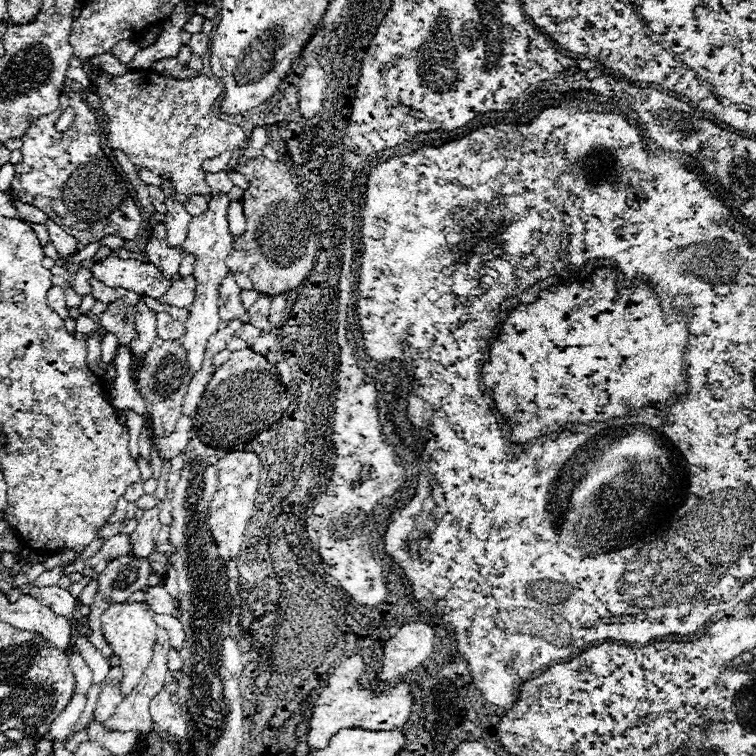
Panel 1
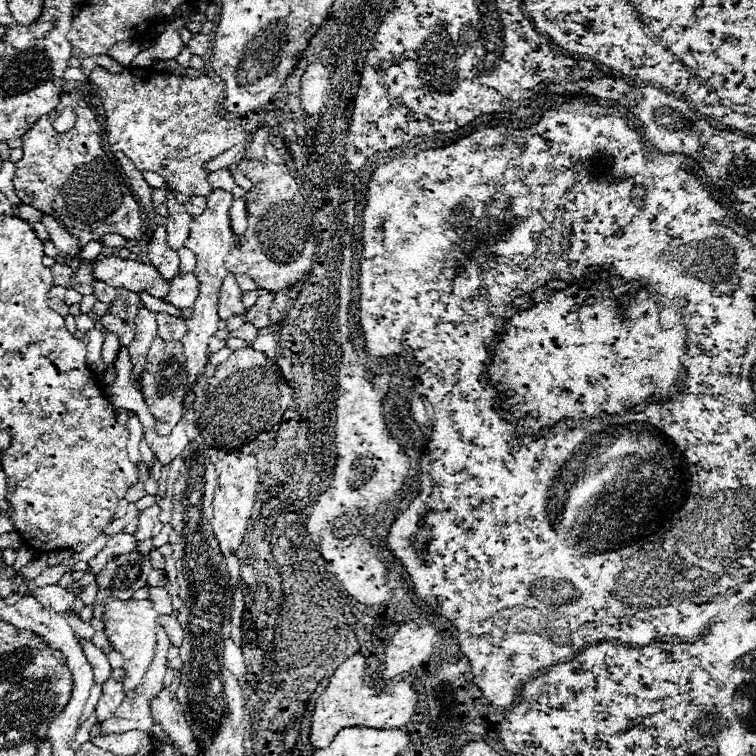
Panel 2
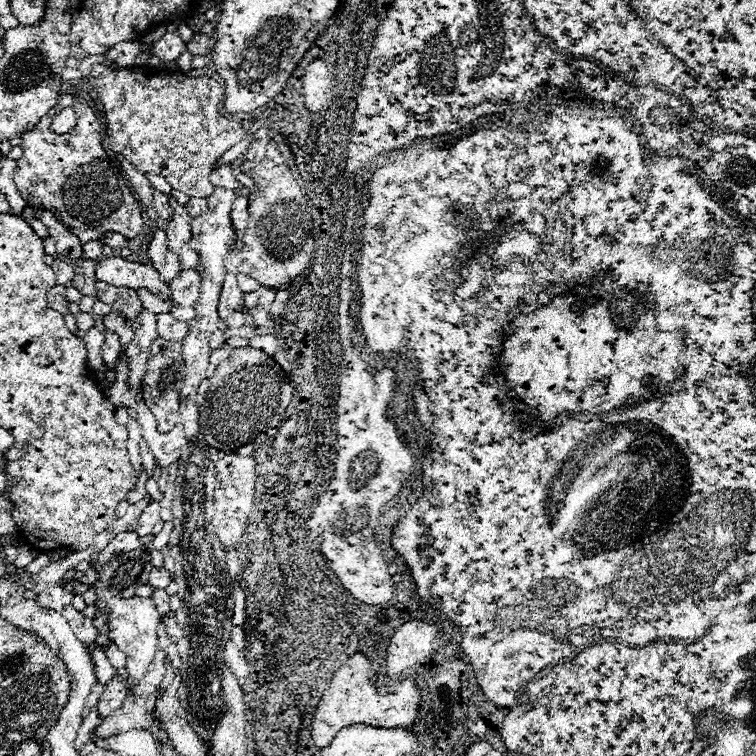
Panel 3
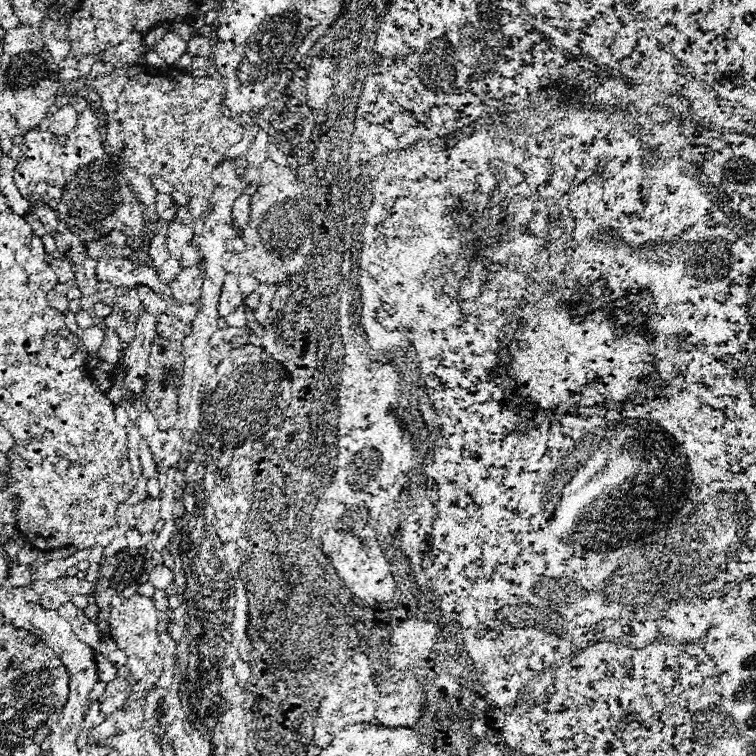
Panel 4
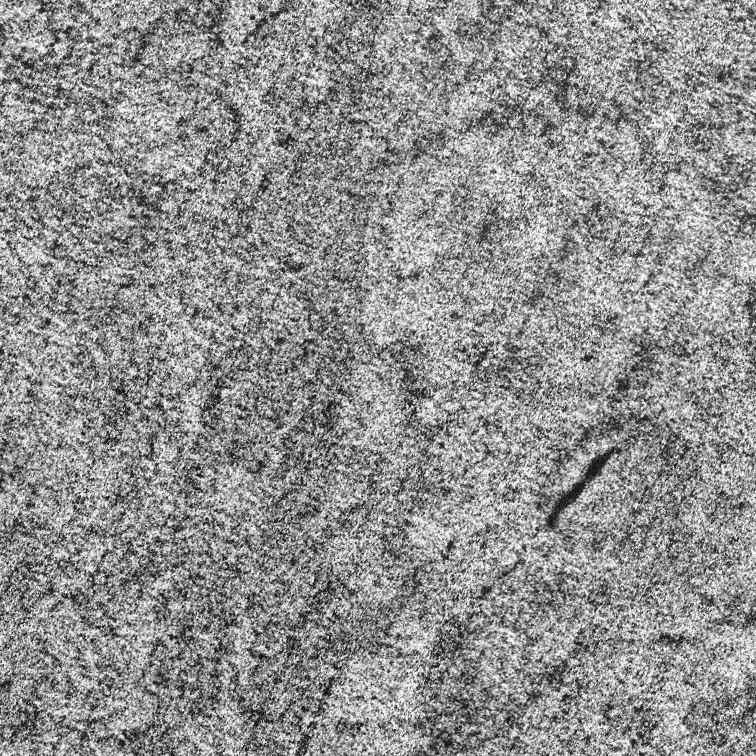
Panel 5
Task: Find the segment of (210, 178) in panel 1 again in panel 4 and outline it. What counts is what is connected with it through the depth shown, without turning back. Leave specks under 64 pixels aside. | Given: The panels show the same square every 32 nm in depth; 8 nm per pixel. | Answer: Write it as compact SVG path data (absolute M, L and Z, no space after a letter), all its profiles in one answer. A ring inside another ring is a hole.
M224 160L212 174L212 180L218 184L218 186L230 186L230 188L244 188L240 176L236 174L236 168L234 168L234 160Z

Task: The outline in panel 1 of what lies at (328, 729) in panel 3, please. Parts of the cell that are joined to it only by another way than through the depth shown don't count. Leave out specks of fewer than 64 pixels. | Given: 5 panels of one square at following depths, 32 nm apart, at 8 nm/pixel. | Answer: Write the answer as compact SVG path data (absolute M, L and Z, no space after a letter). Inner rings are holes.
M354 654L354 656L346 658L334 670L334 674L328 678L326 688L322 690L322 694L318 696L318 700L314 704L310 726L308 726L308 744L312 750L326 748L330 738L334 736L334 732L338 732L340 728L394 730L408 722L410 712L412 712L412 702L414 702L408 684L398 682L394 688L390 688L382 694L376 694L368 688L362 688L362 684L360 684L362 672L364 672L364 660L362 660L362 656Z

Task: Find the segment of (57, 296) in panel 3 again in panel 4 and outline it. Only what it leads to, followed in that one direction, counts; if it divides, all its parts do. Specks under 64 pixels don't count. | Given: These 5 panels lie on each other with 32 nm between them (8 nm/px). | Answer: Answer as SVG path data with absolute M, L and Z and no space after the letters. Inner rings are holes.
M56 284L52 288L52 292L48 294L48 304L54 308L54 310L60 310L62 314L68 312L68 298L66 298L66 284Z

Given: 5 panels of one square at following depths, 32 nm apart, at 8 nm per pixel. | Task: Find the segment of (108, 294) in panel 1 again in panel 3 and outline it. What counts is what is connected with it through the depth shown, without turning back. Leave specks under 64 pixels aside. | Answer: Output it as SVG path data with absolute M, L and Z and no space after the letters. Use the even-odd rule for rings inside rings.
M96 282L96 300L106 302L106 304L114 304L114 300L116 300L116 288L110 286L110 284Z

